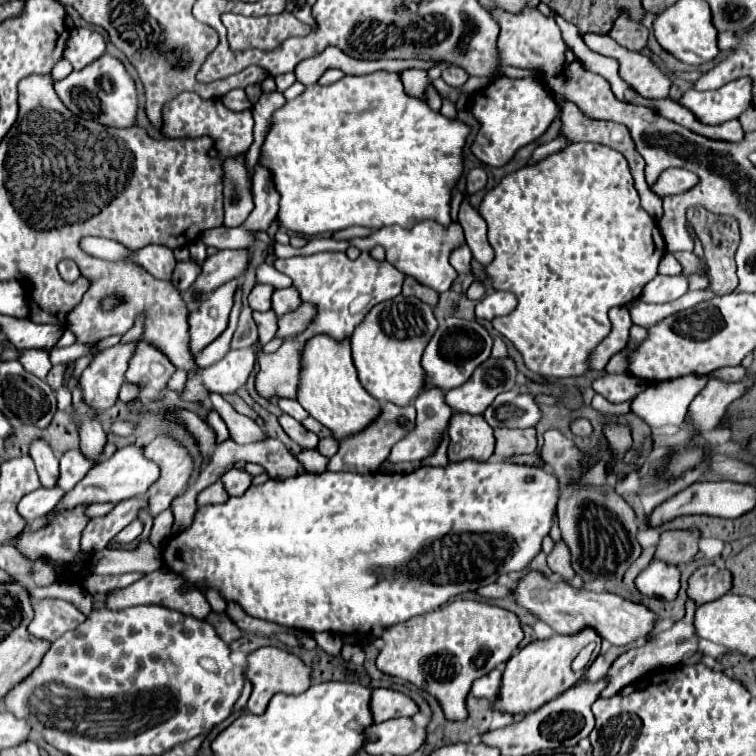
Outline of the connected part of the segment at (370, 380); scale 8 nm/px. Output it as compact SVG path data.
M400 294L396 298L376 304L364 316L364 322L360 322L360 326L356 326L356 330L352 334L352 360L358 370L358 378L360 378L362 386L380 402L394 402L398 406L412 404L418 398L418 394L424 392L424 382L422 382L424 374L422 374L420 360L422 360L424 346L432 338L436 328L438 328L438 322L434 318L432 308L426 302L420 302L412 296Z

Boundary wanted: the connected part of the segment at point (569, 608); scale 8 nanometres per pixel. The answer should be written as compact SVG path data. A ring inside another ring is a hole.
M534 570L518 580L518 584L512 592L512 598L516 604L526 608L530 614L534 614L538 620L546 622L556 634L576 634L578 630L590 626L602 638L606 638L610 644L616 644L616 646L630 644L630 642L638 640L640 636L648 638L654 630L654 620L656 620L656 616L642 604L634 604L634 602L630 602L618 594L610 594L610 592L598 594L594 590L574 588L564 580L552 582L538 570Z

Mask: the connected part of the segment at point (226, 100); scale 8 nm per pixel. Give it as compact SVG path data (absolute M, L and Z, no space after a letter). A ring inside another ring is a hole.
M230 90L228 94L224 94L222 98L222 104L226 106L226 108L230 108L230 110L246 110L246 108L252 108L252 104L248 102L248 98L246 98L246 94L244 94L244 90Z

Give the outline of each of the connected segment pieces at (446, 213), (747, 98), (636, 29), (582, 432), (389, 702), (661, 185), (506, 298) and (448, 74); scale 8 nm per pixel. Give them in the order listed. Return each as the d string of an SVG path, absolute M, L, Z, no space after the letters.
M378 70L374 74L366 74L366 76L344 76L342 80L330 84L330 86L308 86L304 90L304 94L300 94L298 98L286 102L280 110L274 112L272 116L272 126L270 132L264 140L262 146L262 154L260 154L260 162L272 172L276 190L280 192L280 226L288 228L292 232L298 232L302 236L314 236L314 234L322 234L322 232L336 232L336 230L344 230L350 226L366 226L366 228L384 228L384 226L416 226L416 222L422 220L436 220L444 226L450 224L450 202L452 202L452 194L456 190L456 184L460 180L460 176L464 174L464 160L462 160L462 150L466 146L466 138L470 136L472 128L464 122L460 122L458 118L446 118L440 112L434 112L426 100L416 98L406 94L404 86L402 86L402 78L398 72L386 72L386 70Z
M738 78L724 84L720 90L686 90L680 104L690 108L694 116L706 124L720 124L738 118L752 106L752 80Z
M622 14L610 30L610 38L614 38L620 46L628 50L641 51L647 44L648 36L648 29L628 18L627 14Z
M576 418L576 420L572 420L570 430L572 430L576 436L590 436L590 434L592 434L592 424L590 424L590 420L586 420L586 418Z
M390 688L372 690L370 706L372 706L372 716L376 724L398 716L414 716L418 712L418 706L408 696Z
M666 170L662 172L660 180L654 186L654 192L662 198L668 194L678 194L684 190L690 190L698 182L698 176L684 170Z
M492 292L478 300L476 316L484 320L492 320L496 316L506 316L516 308L516 296L510 292Z
M448 66L448 68L442 72L442 80L444 80L448 86L452 86L452 88L464 86L468 78L470 78L470 74L468 74L464 68L460 68L460 66Z

